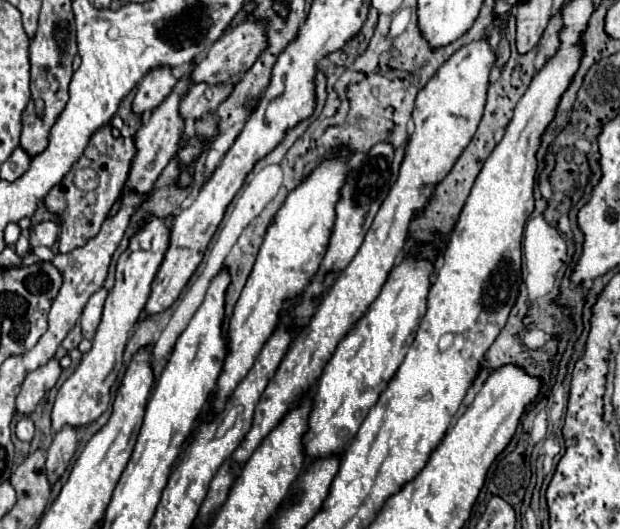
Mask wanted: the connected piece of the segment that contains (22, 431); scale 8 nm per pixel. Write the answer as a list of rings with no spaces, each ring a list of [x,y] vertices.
[[[22,417],[16,425],[16,437],[20,441],[30,441],[34,437],[34,423],[28,417]]]

